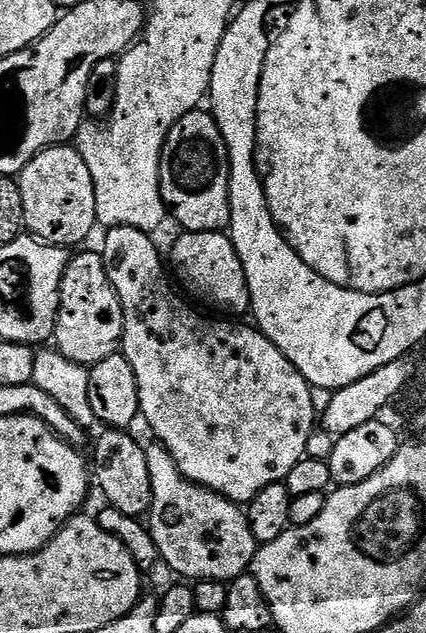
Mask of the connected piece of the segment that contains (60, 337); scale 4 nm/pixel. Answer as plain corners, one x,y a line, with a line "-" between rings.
100,251
81,252
72,257
61,279
61,302
55,317
56,351
76,364
92,366
120,349
125,319
121,299
107,278

